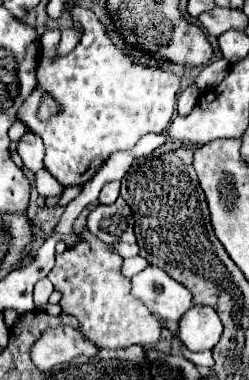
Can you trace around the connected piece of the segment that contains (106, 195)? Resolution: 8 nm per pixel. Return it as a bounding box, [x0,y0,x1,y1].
[99,181,119,203]

